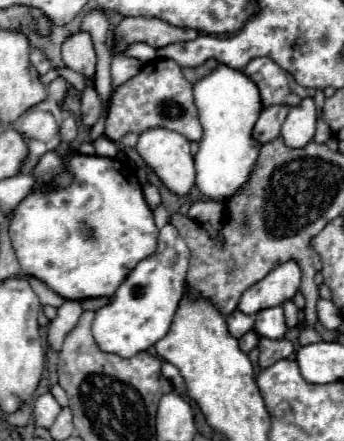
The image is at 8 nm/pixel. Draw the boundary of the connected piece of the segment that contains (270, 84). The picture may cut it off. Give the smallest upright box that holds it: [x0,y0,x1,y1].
[242,58,300,108]

